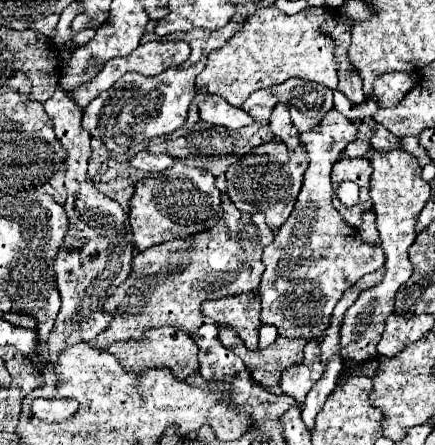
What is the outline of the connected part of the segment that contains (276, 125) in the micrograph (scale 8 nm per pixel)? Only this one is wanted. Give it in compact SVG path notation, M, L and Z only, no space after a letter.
M276 104L274 110L272 110L272 116L270 116L270 128L274 132L276 138L280 138L290 150L294 150L300 140L298 140L298 130L294 130L294 124L290 120L290 114L288 114L288 106L286 104Z

